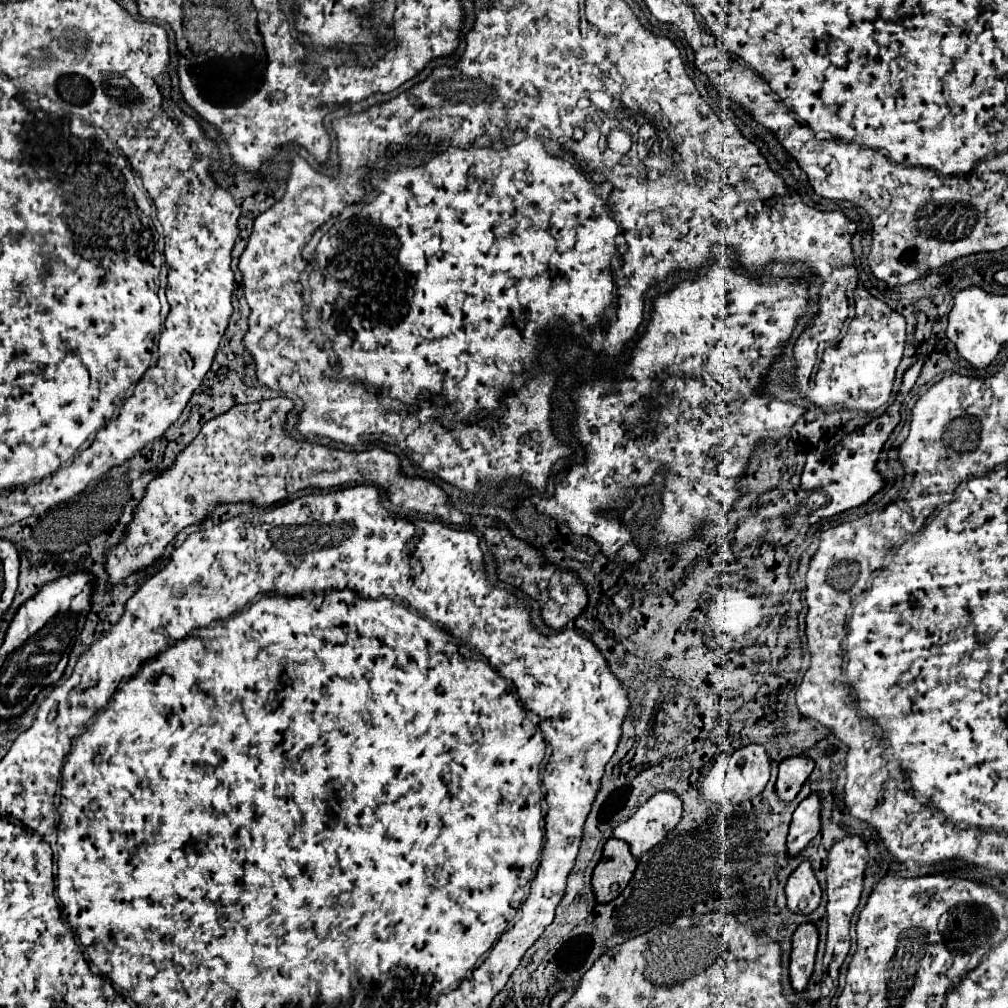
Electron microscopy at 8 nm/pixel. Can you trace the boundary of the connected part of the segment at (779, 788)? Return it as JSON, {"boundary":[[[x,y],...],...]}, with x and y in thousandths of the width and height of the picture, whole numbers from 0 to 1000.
{"boundary":[[[785,751],[785,753],[775,755],[771,777],[769,777],[771,791],[779,797],[787,795],[805,765],[807,765],[807,755],[803,755],[799,751],[793,751],[793,753]]]}

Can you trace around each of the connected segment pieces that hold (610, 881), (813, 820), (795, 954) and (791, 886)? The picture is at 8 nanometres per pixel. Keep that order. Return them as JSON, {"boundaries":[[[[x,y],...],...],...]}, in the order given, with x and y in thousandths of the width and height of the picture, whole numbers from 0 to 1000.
{"boundaries":[[[[604,832],[598,840],[598,850],[592,856],[586,872],[592,896],[604,896],[612,892],[628,870],[630,860],[632,854],[624,846],[624,838],[612,832]]],[[[809,787],[793,797],[793,801],[787,807],[783,828],[781,828],[783,850],[791,850],[803,838],[803,834],[813,826],[813,820],[814,820],[813,807],[814,807],[814,799]]],[[[805,916],[795,918],[787,926],[787,941],[785,941],[785,953],[783,953],[783,969],[785,979],[795,985],[801,979],[801,973],[807,965],[809,957],[809,945],[811,945],[811,920]]],[[[797,854],[781,872],[779,878],[781,900],[785,906],[803,908],[813,900],[814,880],[807,868],[807,862],[801,854]]]]}

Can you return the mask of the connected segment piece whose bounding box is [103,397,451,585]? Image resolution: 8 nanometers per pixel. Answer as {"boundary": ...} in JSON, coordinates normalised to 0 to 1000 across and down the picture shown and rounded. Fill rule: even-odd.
{"boundary":[[[273,394],[257,400],[233,402],[231,406],[207,416],[199,424],[193,438],[189,438],[174,453],[172,461],[160,467],[146,481],[120,539],[106,547],[102,561],[104,568],[108,570],[108,580],[118,580],[128,570],[156,559],[164,543],[182,523],[201,519],[217,501],[249,499],[255,505],[263,505],[305,483],[326,485],[340,479],[376,475],[376,481],[384,481],[388,489],[400,487],[402,503],[447,513],[447,507],[443,505],[443,491],[422,475],[400,473],[396,469],[394,451],[382,445],[372,443],[360,449],[344,449],[314,439],[309,441],[289,436],[281,428],[283,412],[289,404],[289,396]],[[356,465],[366,467],[366,471],[360,473]]]}

